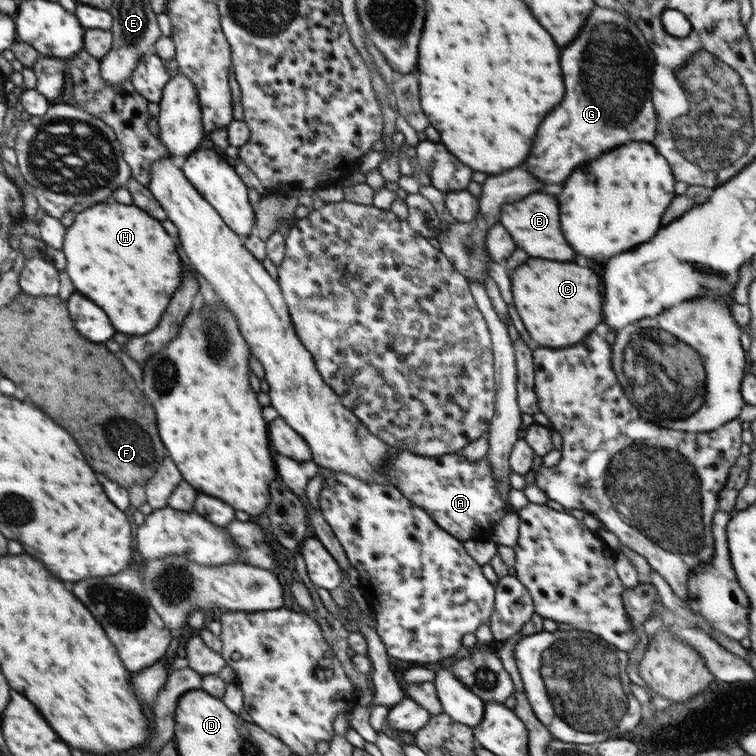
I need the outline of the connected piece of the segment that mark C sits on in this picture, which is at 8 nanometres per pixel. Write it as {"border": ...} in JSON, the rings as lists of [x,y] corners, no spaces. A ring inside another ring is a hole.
{"border":[[[530,258],[512,272],[512,292],[518,314],[534,346],[564,348],[579,343],[602,324],[600,278],[590,268],[568,262]]]}

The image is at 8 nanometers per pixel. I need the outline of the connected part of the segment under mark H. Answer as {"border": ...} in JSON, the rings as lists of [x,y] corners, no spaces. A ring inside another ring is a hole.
{"border":[[[96,204],[76,214],[74,224],[66,228],[64,248],[61,249],[66,256],[66,272],[76,290],[90,300],[96,300],[100,308],[108,308],[114,328],[124,334],[142,336],[154,330],[180,284],[180,256],[172,238],[158,220],[148,216],[144,210],[134,210],[126,204]]]}

